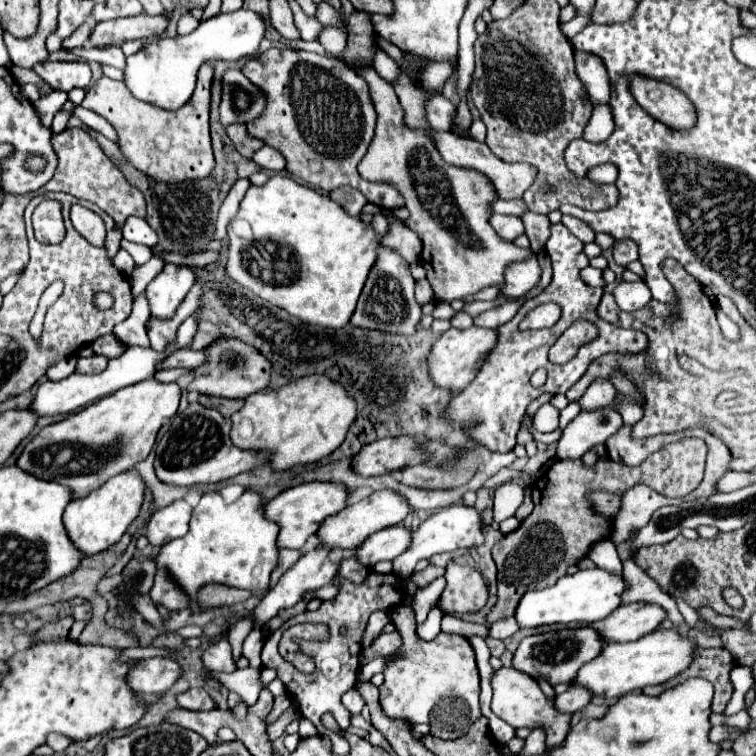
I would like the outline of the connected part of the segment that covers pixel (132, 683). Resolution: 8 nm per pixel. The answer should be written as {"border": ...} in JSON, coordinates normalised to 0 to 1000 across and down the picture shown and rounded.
{"border":[[[188,870],[177,873],[169,892],[167,905],[180,918],[214,918],[220,915],[238,894],[238,881],[228,870]]]}

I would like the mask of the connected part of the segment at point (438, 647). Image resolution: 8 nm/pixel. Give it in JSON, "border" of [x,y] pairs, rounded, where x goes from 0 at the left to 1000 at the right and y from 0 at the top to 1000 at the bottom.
{"border":[[[524,802],[516,810],[516,817],[521,823],[521,828],[529,833],[534,852],[524,862],[524,865],[532,865],[532,873],[516,878],[508,886],[508,905],[503,907],[503,934],[505,934],[505,939],[511,942],[513,950],[521,950],[521,952],[540,952],[545,958],[561,955],[561,958],[569,960],[569,971],[579,974],[585,979],[603,979],[603,976],[614,974],[619,968],[619,963],[638,947],[635,929],[632,929],[635,889],[632,889],[632,881],[630,881],[630,868],[627,868],[627,860],[624,860],[622,849],[614,841],[585,839],[585,836],[571,849],[550,844],[550,839],[548,839],[548,807],[545,804]]]}

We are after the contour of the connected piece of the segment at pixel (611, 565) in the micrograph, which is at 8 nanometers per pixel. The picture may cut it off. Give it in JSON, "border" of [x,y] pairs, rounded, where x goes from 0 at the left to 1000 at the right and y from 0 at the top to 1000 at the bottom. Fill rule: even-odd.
{"border":[[[796,714],[786,720],[783,728],[778,730],[778,738],[783,738],[783,743],[788,743],[791,751],[799,751],[802,757],[823,762],[823,743],[817,738],[815,722],[807,714]]]}

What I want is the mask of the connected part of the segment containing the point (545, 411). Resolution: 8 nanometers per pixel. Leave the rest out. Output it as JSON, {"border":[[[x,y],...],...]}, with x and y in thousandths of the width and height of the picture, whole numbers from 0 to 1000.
{"border":[[[720,534],[720,537],[714,537],[714,542],[706,550],[706,566],[714,571],[730,571],[738,566],[738,550],[741,550],[741,545],[733,537]]]}

